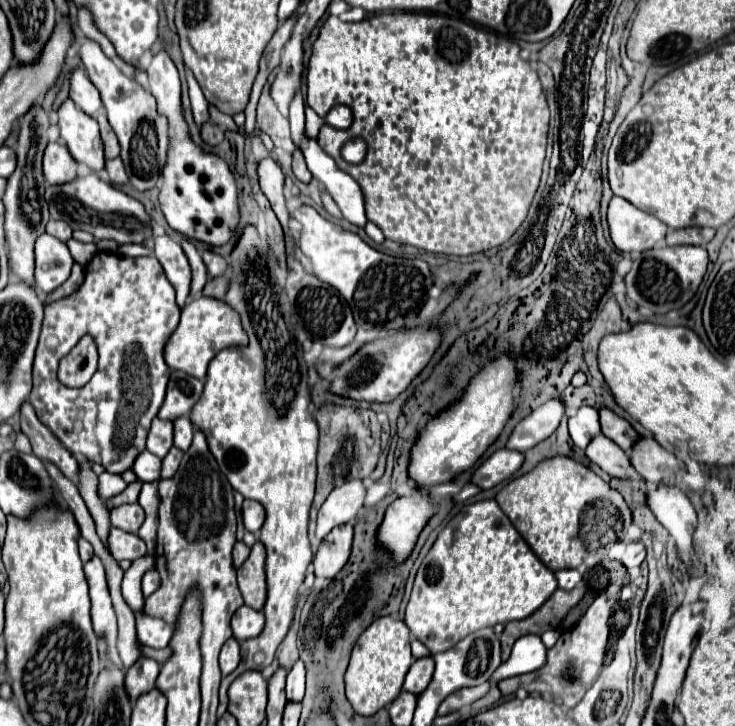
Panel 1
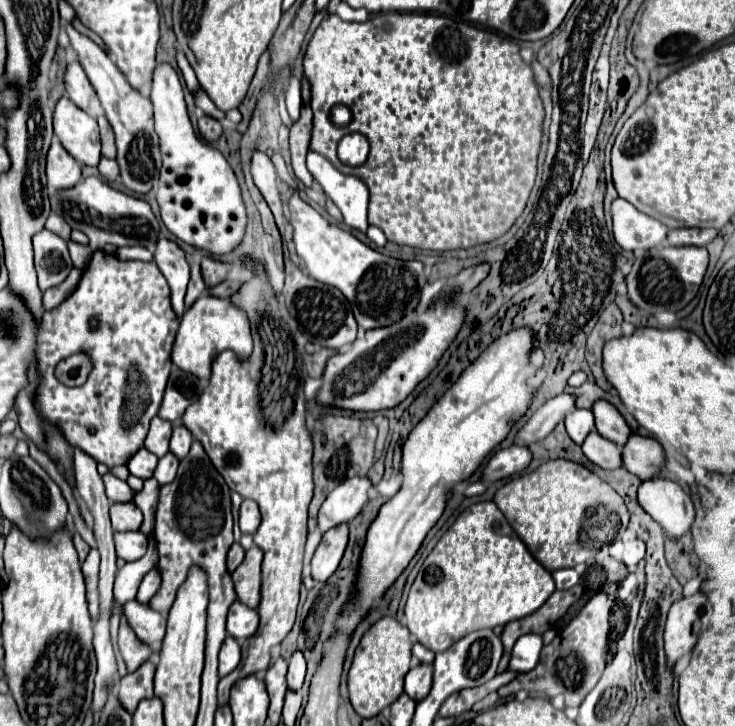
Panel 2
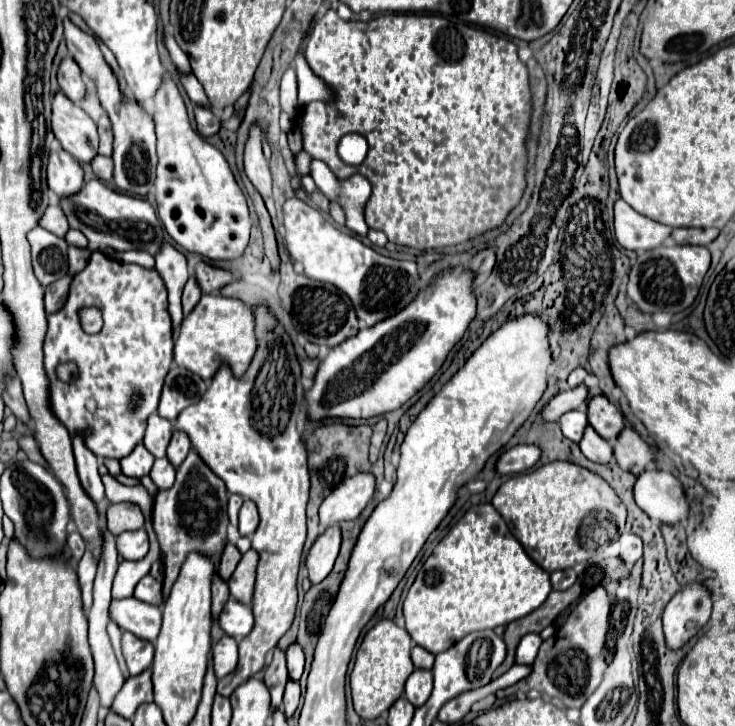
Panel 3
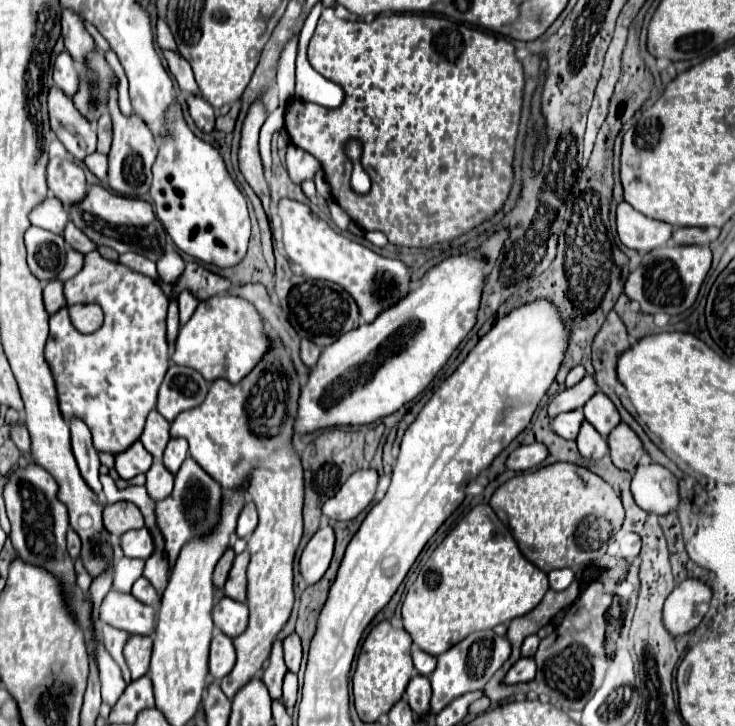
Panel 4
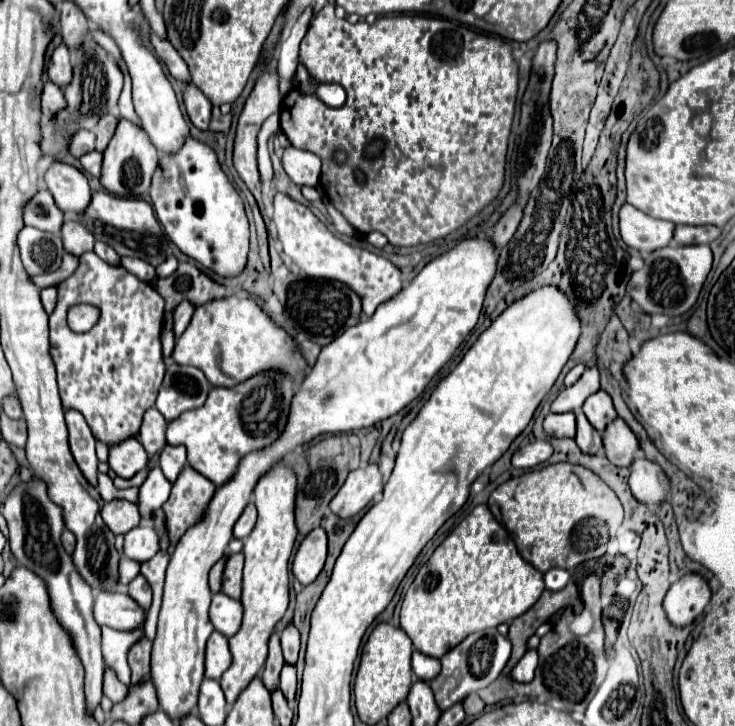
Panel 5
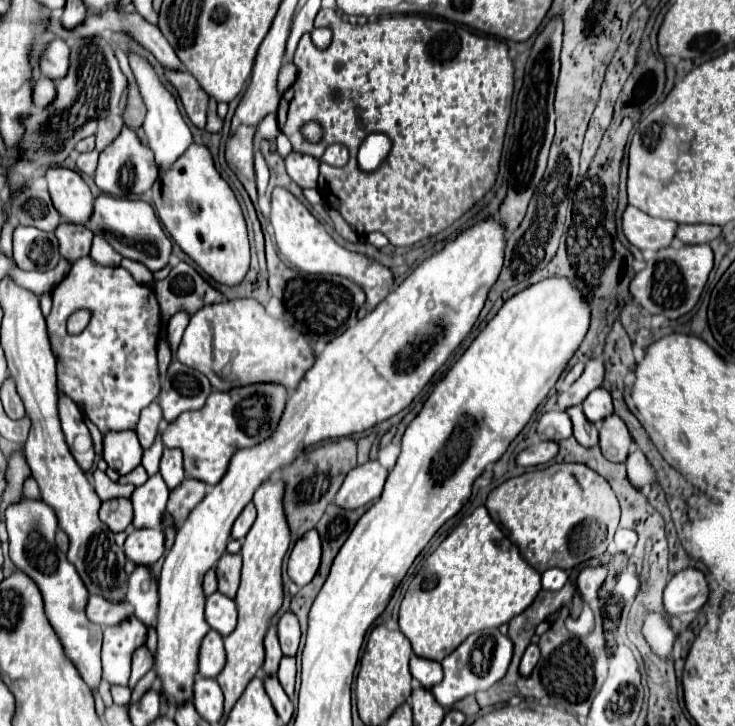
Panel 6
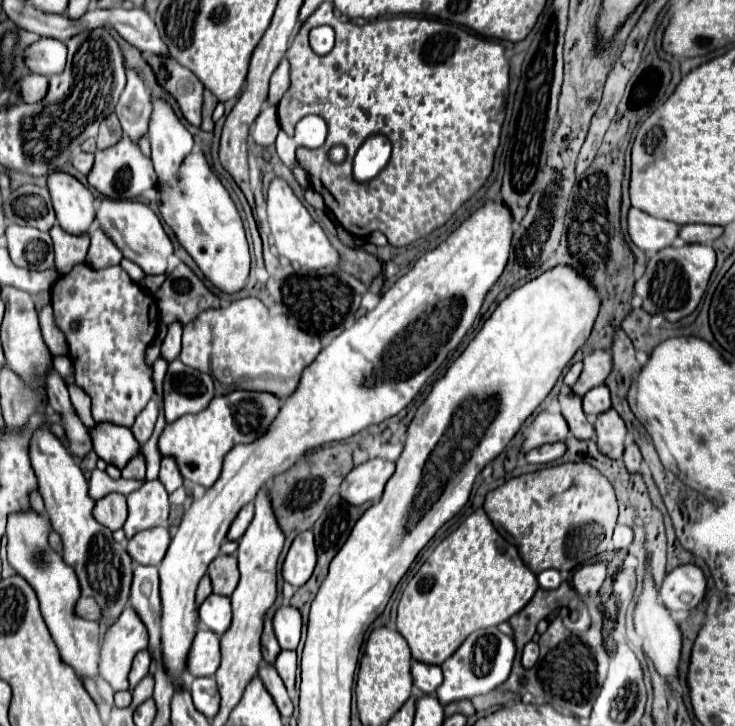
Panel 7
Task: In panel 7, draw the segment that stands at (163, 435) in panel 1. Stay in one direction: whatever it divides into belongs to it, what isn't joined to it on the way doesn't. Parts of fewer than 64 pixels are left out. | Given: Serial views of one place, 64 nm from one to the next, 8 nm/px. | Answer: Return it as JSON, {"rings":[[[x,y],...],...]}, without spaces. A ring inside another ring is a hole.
{"rings":[[[154,400],[148,402],[148,406],[140,412],[140,416],[136,418],[134,426],[130,428],[136,436],[136,440],[140,442],[140,446],[144,446],[148,442],[148,438],[152,436],[152,430],[154,430],[154,424],[156,424],[156,418],[158,418],[158,404]]]}

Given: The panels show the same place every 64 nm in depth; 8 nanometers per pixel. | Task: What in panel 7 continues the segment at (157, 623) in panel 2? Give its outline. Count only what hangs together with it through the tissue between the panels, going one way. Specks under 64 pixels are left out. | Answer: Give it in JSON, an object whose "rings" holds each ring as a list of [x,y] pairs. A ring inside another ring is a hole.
{"rings":[[[80,598],[78,606],[76,606],[76,614],[86,620],[94,620],[94,622],[102,620],[102,608],[92,598]]]}

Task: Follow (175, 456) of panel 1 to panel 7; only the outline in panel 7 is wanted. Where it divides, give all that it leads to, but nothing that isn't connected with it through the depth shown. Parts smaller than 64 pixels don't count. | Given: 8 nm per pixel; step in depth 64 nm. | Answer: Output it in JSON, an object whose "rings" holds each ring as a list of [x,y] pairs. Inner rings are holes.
{"rings":[[[146,480],[136,492],[128,494],[128,520],[124,524],[126,538],[140,530],[166,526],[170,500],[160,480]]]}

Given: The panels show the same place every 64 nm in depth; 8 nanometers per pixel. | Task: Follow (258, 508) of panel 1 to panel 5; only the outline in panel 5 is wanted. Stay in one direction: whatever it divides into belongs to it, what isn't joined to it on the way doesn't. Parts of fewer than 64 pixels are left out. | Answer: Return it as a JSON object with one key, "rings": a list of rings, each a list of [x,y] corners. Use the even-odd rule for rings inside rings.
{"rings":[[[250,502],[250,504],[244,508],[242,516],[238,518],[238,522],[236,522],[236,526],[234,526],[234,538],[244,540],[244,538],[252,532],[254,524],[256,524],[256,506]]]}

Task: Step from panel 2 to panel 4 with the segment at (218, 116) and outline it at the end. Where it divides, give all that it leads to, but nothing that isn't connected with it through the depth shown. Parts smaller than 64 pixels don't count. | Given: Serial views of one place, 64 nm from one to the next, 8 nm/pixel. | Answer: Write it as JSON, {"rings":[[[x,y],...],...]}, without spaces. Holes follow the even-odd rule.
{"rings":[[[164,50],[164,56],[166,56],[166,62],[168,62],[170,72],[172,72],[174,78],[178,80],[178,86],[180,86],[186,94],[190,94],[190,96],[200,94],[200,88],[198,88],[198,84],[196,84],[196,80],[194,80],[194,74],[192,74],[190,64],[188,64],[182,56],[178,56],[178,54],[174,54],[174,52],[168,52],[168,50]]]}

